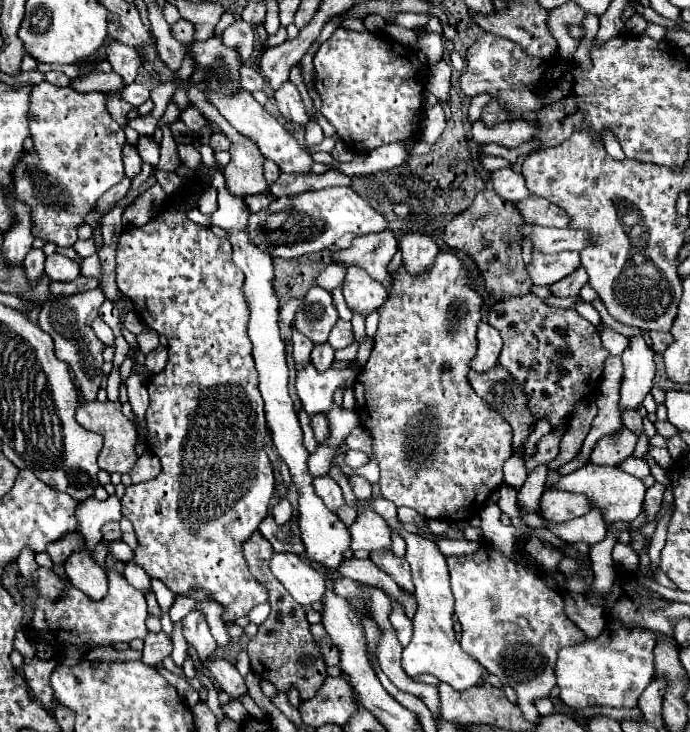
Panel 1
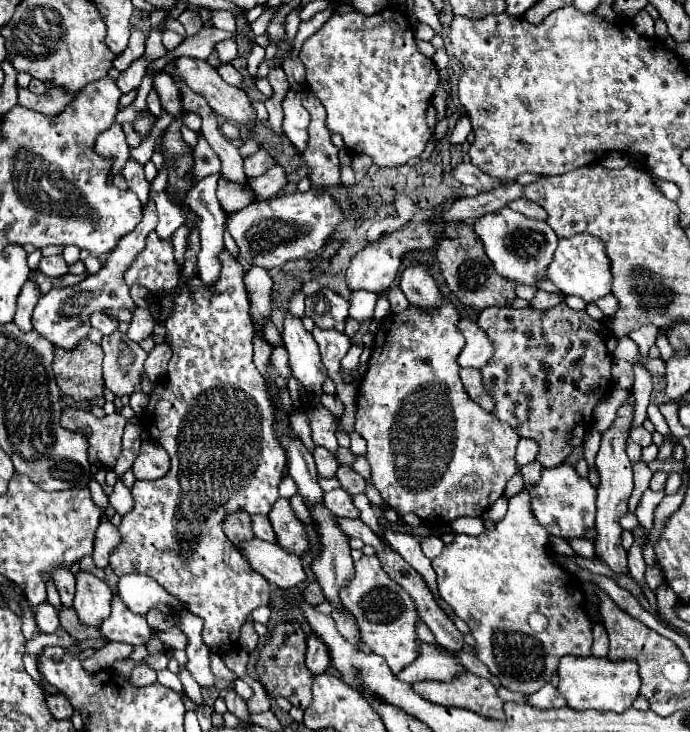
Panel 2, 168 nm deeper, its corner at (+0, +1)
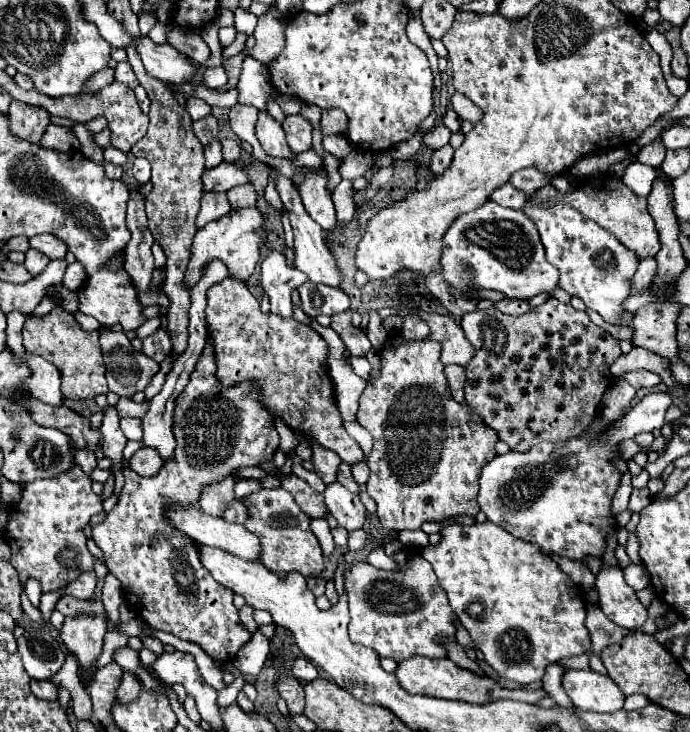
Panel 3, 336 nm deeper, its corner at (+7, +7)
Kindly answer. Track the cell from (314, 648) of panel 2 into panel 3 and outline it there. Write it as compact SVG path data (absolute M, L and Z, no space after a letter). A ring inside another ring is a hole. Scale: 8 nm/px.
M298 657L298 659L294 661L292 673L294 673L294 677L298 677L300 681L306 681L306 683L318 677L316 667L314 667L314 665L310 663L310 659L306 659L306 657Z

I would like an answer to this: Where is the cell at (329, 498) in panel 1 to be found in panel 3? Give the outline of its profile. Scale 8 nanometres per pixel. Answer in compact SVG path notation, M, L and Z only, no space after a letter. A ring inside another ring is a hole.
M334 481L334 483L326 485L324 497L326 497L328 511L336 517L340 527L354 531L354 529L360 529L364 525L366 509L360 503L358 495L350 493L346 487L342 487L340 483Z

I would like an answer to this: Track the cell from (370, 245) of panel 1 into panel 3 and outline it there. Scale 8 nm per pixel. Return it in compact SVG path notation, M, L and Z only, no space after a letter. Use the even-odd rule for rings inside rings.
M528 167L528 169L522 169L522 171L514 173L508 183L514 185L516 189L524 191L526 195L532 195L536 189L548 185L548 179L550 179L550 175L544 175L544 173L540 173L538 169Z

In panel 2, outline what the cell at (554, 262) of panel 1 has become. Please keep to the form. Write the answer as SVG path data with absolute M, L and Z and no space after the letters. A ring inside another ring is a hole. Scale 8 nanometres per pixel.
M591 233L561 237L559 247L555 249L555 255L553 255L553 263L547 269L547 277L565 295L581 297L585 303L595 303L597 299L609 295L611 293L611 261L605 253L605 241Z

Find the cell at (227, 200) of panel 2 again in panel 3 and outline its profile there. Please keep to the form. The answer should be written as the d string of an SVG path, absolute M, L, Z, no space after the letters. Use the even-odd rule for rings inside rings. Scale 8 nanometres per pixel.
M204 193L196 225L204 227L206 223L210 223L210 221L220 219L222 215L226 215L230 209L232 207L228 203L228 195L226 193Z

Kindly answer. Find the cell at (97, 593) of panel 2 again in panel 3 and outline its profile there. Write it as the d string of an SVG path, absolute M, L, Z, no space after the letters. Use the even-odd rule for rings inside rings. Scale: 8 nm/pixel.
M66 617L60 633L68 651L76 653L78 665L86 669L86 681L94 677L94 661L102 651L102 639L108 631L106 617Z

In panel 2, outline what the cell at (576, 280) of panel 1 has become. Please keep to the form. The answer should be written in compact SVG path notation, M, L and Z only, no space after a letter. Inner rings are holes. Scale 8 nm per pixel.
M539 289L539 291L535 293L535 297L529 301L529 307L539 309L539 311L545 311L545 309L551 309L551 307L555 307L557 303L561 303L563 297L565 297L565 295L555 295L555 293L547 293L547 291L541 291L541 289Z

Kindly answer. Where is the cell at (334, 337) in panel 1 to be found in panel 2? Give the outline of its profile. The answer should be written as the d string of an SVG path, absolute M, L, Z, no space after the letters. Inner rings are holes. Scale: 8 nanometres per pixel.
M313 327L311 333L313 333L313 339L319 345L321 363L325 365L331 379L335 383L339 383L341 381L341 377L339 377L339 361L349 349L349 337L335 331L335 329L319 329L319 327Z

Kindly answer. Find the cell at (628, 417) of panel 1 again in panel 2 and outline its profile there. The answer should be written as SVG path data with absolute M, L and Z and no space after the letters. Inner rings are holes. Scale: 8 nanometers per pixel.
M639 427L639 429L631 429L631 439L639 445L639 447L647 447L653 443L651 439L651 433L645 429L645 427Z

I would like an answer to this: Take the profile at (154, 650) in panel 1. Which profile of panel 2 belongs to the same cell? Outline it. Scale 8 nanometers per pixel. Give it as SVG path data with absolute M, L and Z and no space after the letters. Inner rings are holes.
M137 665L133 671L131 671L131 677L129 681L135 685L135 687L147 687L147 685L153 685L157 681L157 673L149 667L149 665Z

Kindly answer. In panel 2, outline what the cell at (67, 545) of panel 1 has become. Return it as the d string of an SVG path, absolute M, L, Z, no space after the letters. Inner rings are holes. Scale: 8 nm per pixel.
M57 571L57 579L55 581L55 587L61 595L61 603L65 607L71 607L73 605L73 597L75 597L75 577L71 571Z

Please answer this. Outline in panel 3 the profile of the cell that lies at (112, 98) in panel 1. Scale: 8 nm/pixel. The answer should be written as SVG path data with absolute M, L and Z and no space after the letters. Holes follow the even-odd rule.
M122 61L122 63L116 65L116 81L122 81L122 83L130 85L132 89L138 87L138 79L136 79L136 75L134 75L134 71L132 71L128 61Z

